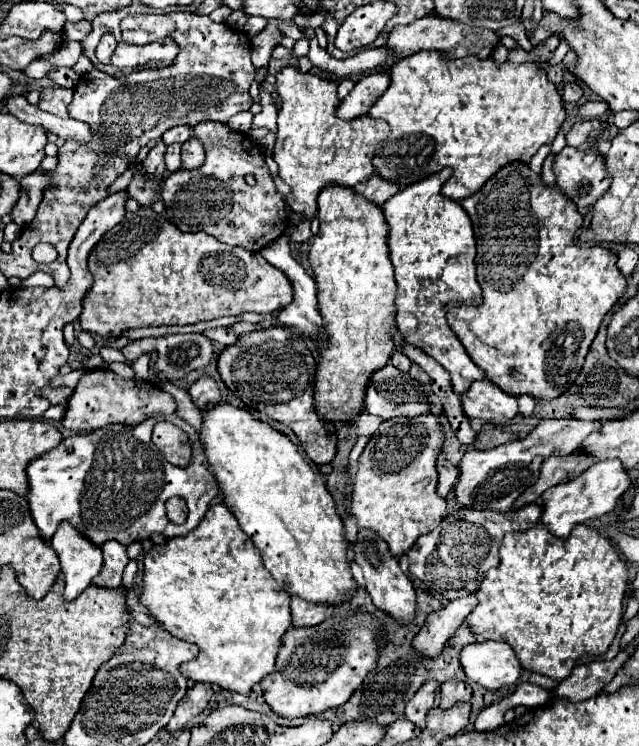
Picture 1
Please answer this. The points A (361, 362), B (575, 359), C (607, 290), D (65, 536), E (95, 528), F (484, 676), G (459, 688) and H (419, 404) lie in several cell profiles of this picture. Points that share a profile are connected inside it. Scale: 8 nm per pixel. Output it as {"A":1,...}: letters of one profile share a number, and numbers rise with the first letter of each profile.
{"A":1,"B":2,"C":2,"D":3,"E":4,"F":5,"G":6,"H":7}

